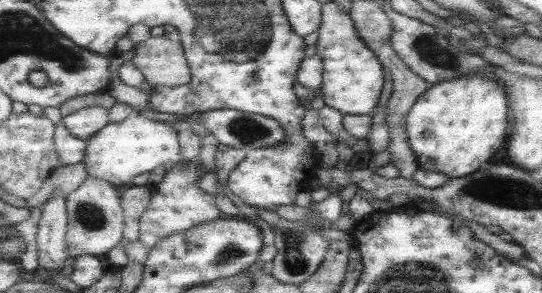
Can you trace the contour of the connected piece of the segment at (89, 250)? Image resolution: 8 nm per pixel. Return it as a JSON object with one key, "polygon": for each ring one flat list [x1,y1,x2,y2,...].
{"polygon":[[91,176,75,193,68,196,70,230,67,239,68,254,71,258,105,255,124,241,126,210,122,204,122,196,119,187,114,183]]}

